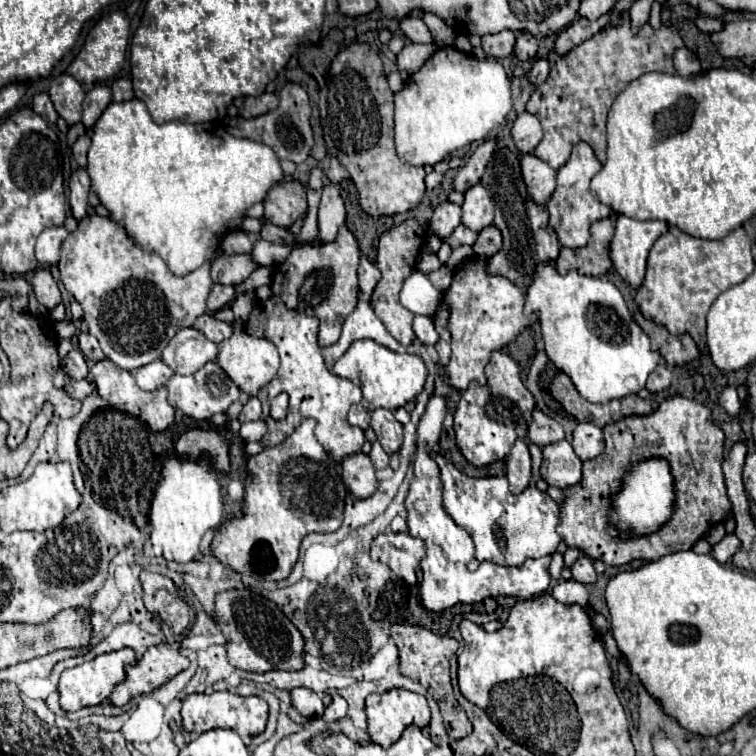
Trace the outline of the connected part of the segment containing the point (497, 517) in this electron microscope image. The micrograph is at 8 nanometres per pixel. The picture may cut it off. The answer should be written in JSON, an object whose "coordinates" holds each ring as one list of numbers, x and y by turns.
{"coordinates":[[530,444,529,450,532,456,532,480,530,486,518,496,508,490,506,476,466,476,440,454,432,454,440,468,440,480,444,486,444,508,452,520,464,526,472,536,476,544,476,562,488,560,500,566,522,566,526,558,554,554,562,540,556,532,560,522,560,508,546,492,536,488,536,480,540,478,538,470,542,464,542,450,536,444]]}

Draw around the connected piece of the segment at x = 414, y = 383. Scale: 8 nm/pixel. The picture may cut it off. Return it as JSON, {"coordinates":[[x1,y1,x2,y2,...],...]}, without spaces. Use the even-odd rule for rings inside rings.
{"coordinates":[[356,340,346,354,334,364,334,374,348,378,348,372,352,372,352,362,358,368,360,374,360,388,362,388,362,400,353,405,347,415,347,420,352,425,358,425,363,430,369,428,371,413,378,408,386,410,398,410,412,402,424,388,426,382,426,366,420,356,414,354,398,354,392,352,374,340]]}

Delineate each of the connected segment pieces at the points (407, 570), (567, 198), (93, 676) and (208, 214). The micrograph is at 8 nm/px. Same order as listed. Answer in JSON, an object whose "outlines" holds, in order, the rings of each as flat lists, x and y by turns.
{"outlines":[[[384,532,376,538,376,544,380,546,380,562,408,584,416,584,416,570,426,556,424,542,408,532]],[[576,144,572,148,570,160,558,170,558,186,552,194,552,198,546,204,546,210,550,212,550,224,554,226,560,244,564,248,582,248,586,246,588,238,590,238,590,224,602,218,608,218,610,208,606,204,602,204,598,198,592,196,590,192,590,180,594,178,594,174,598,174,602,170,602,164,598,162,598,158,594,156,592,148,588,144]],[[122,648,118,652,108,652,108,654,100,654,90,662,84,662,76,668,64,670,58,682,58,692,60,692,60,706,68,712,72,710,80,710,84,706,96,706,102,704,104,700,110,698,112,690,116,684,120,684,126,678,126,666,128,664,136,664,136,656,132,648]],[[138,98,112,102,102,112,92,128,92,146,88,150,86,168,92,190,110,210,110,218,118,220,146,252,162,256,176,276,184,276,202,262,212,260,222,242,222,234,226,234,230,226,238,226,246,208,262,202,268,188,282,180,282,168,272,148,246,138,234,138,218,122,186,124,174,120,158,126]]]}

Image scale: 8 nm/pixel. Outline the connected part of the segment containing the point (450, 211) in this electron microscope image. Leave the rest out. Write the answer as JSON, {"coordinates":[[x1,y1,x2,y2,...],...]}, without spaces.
{"coordinates":[[444,202,434,210,434,216,430,220,430,226,434,228,434,234,438,238,446,238,452,234,452,230,460,224,462,210,454,202]]}

